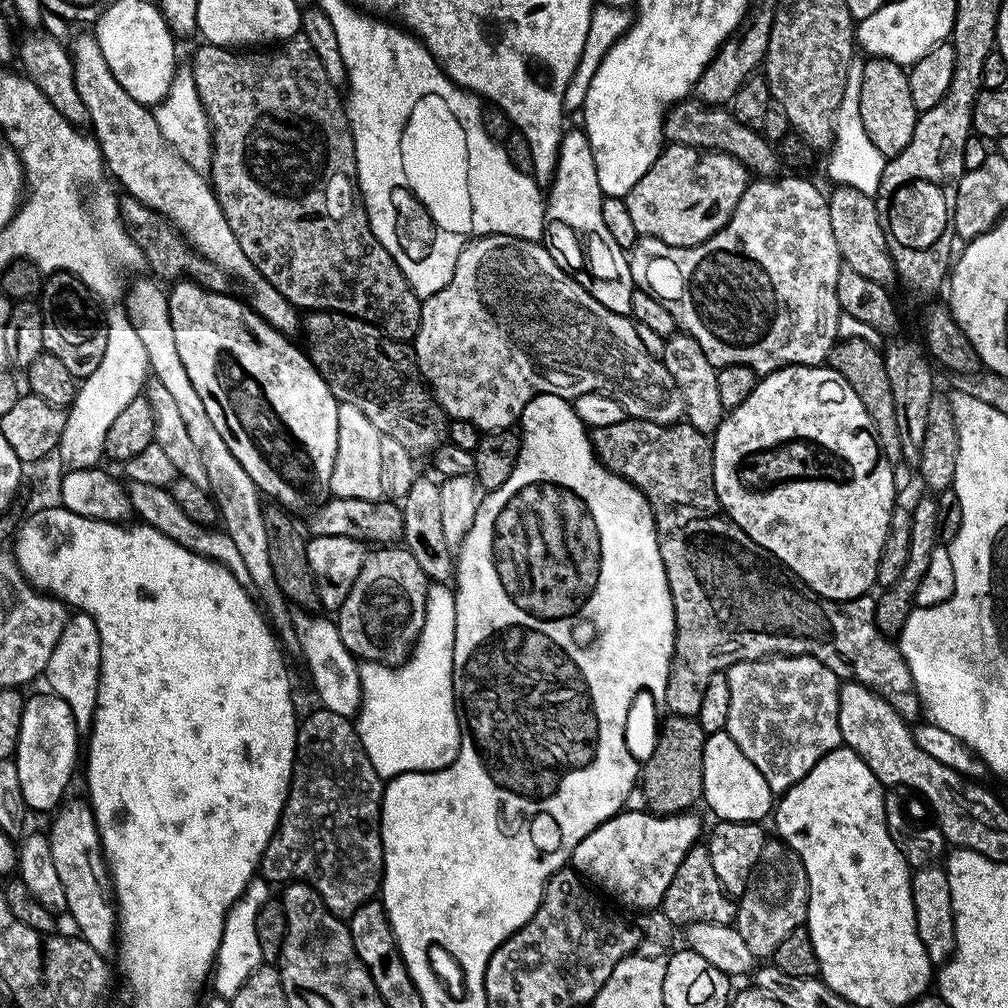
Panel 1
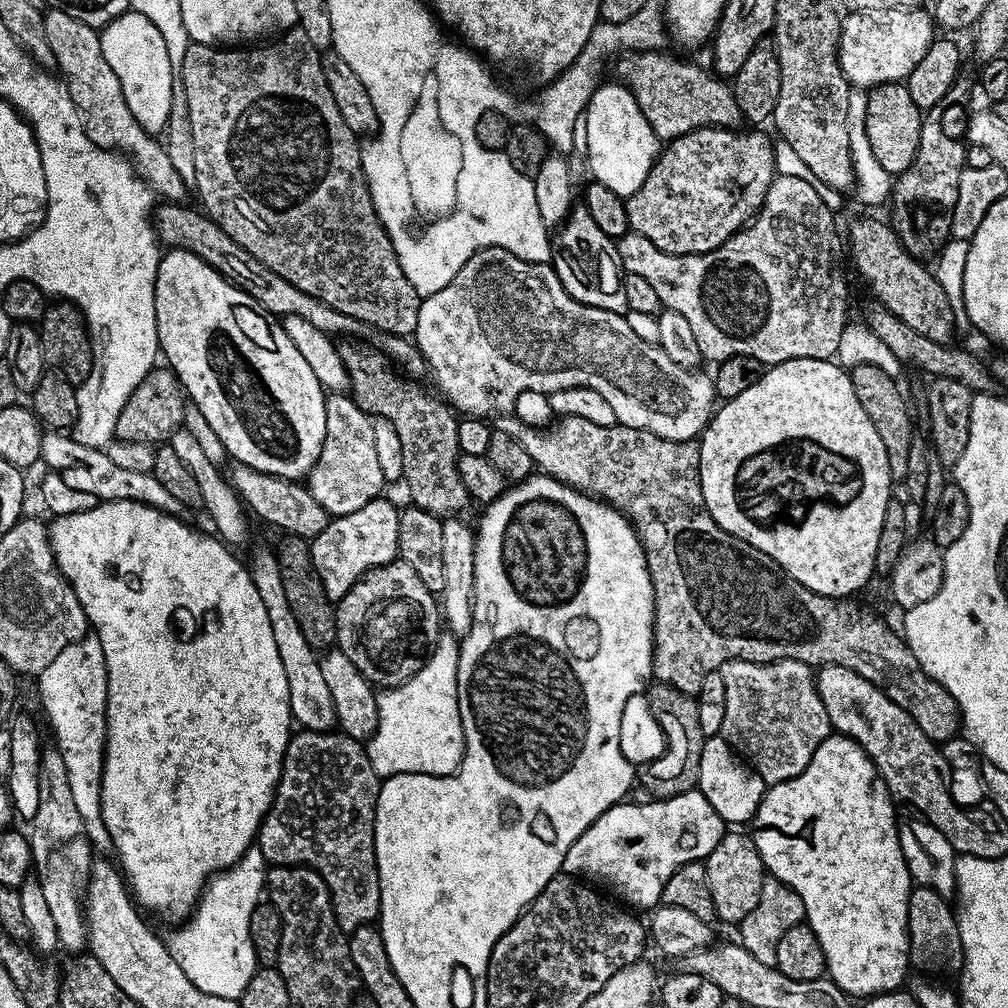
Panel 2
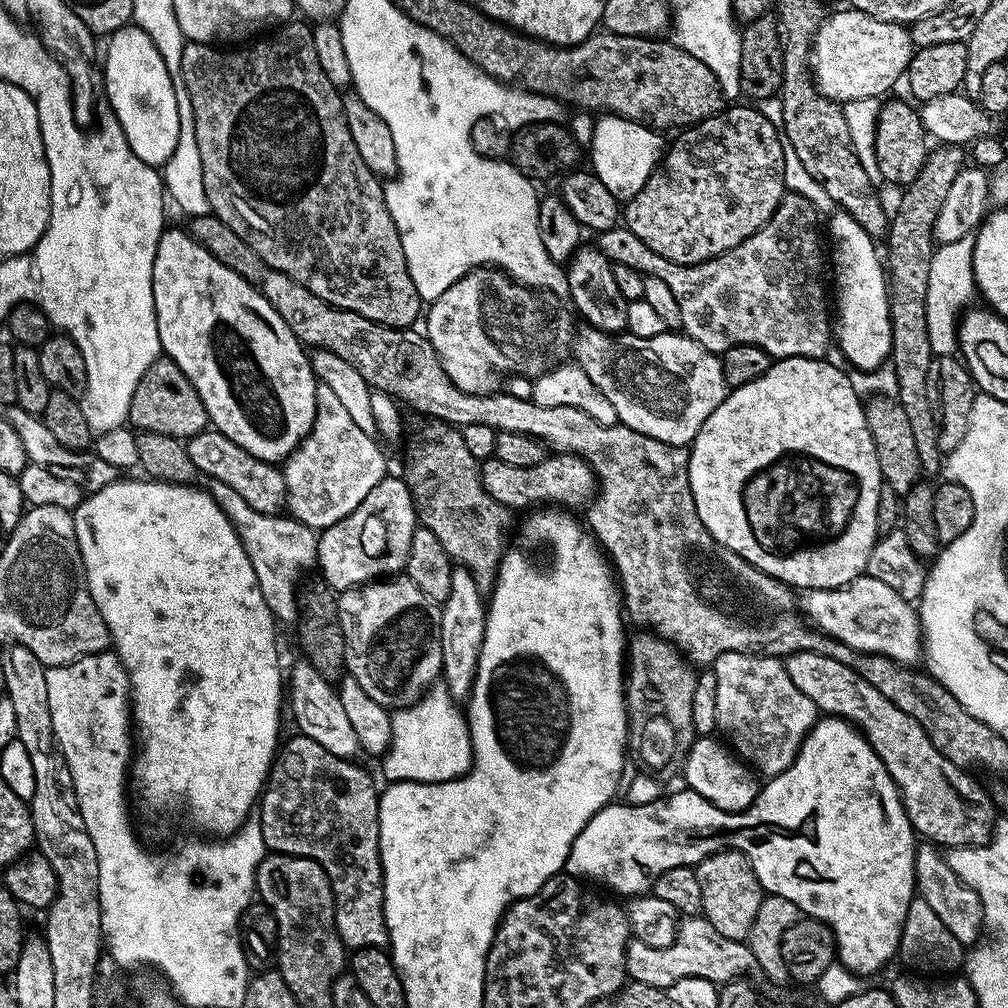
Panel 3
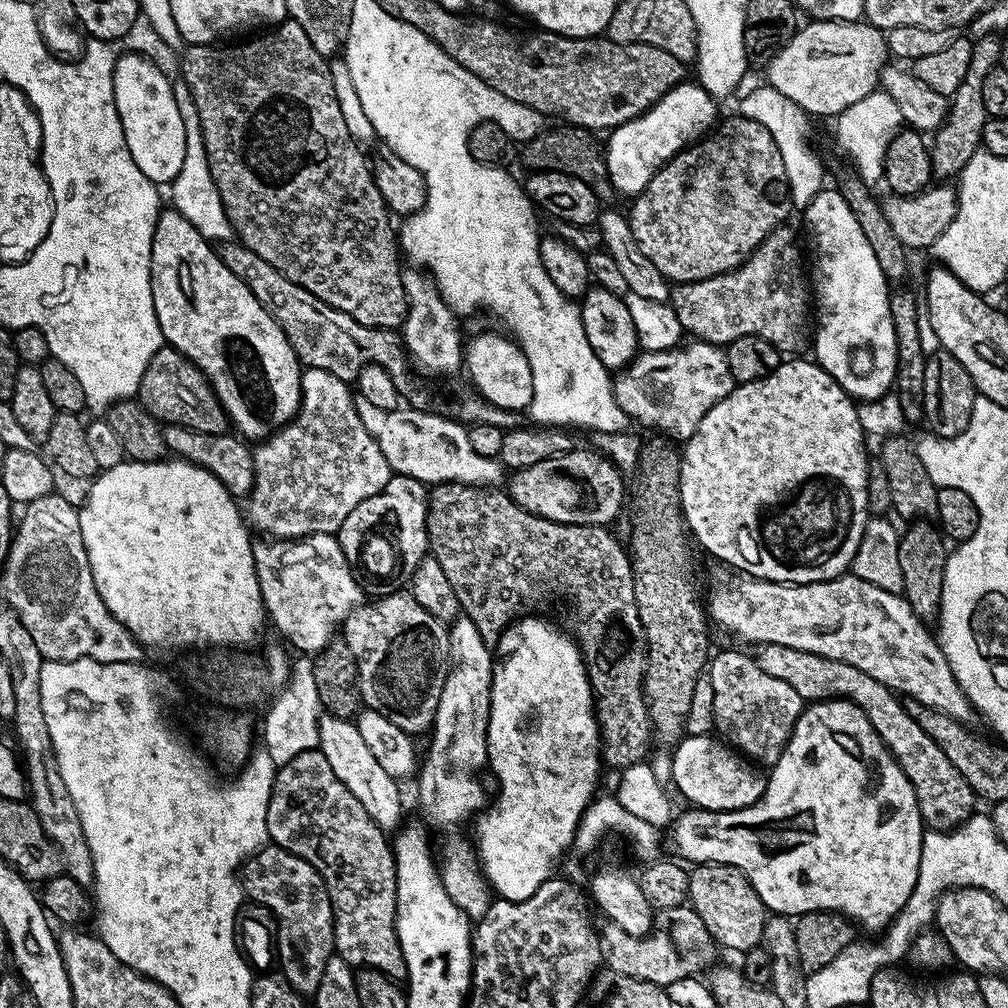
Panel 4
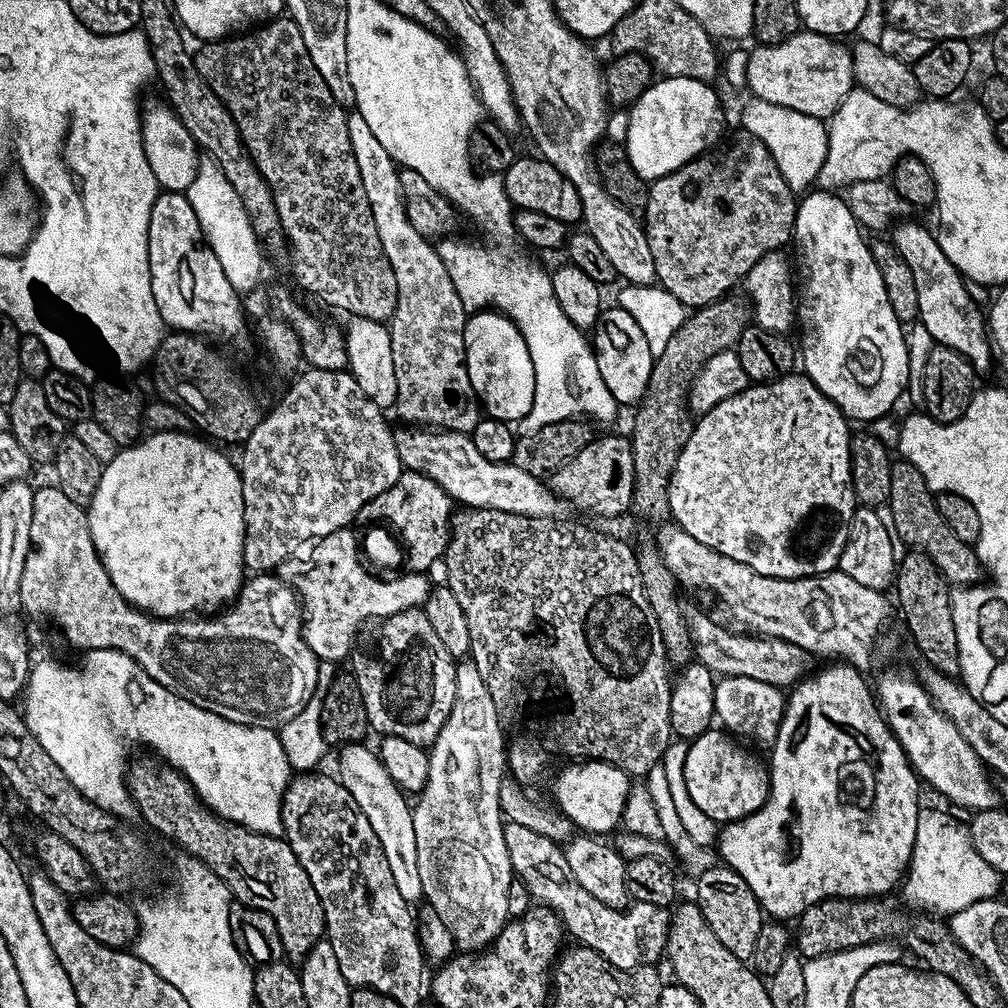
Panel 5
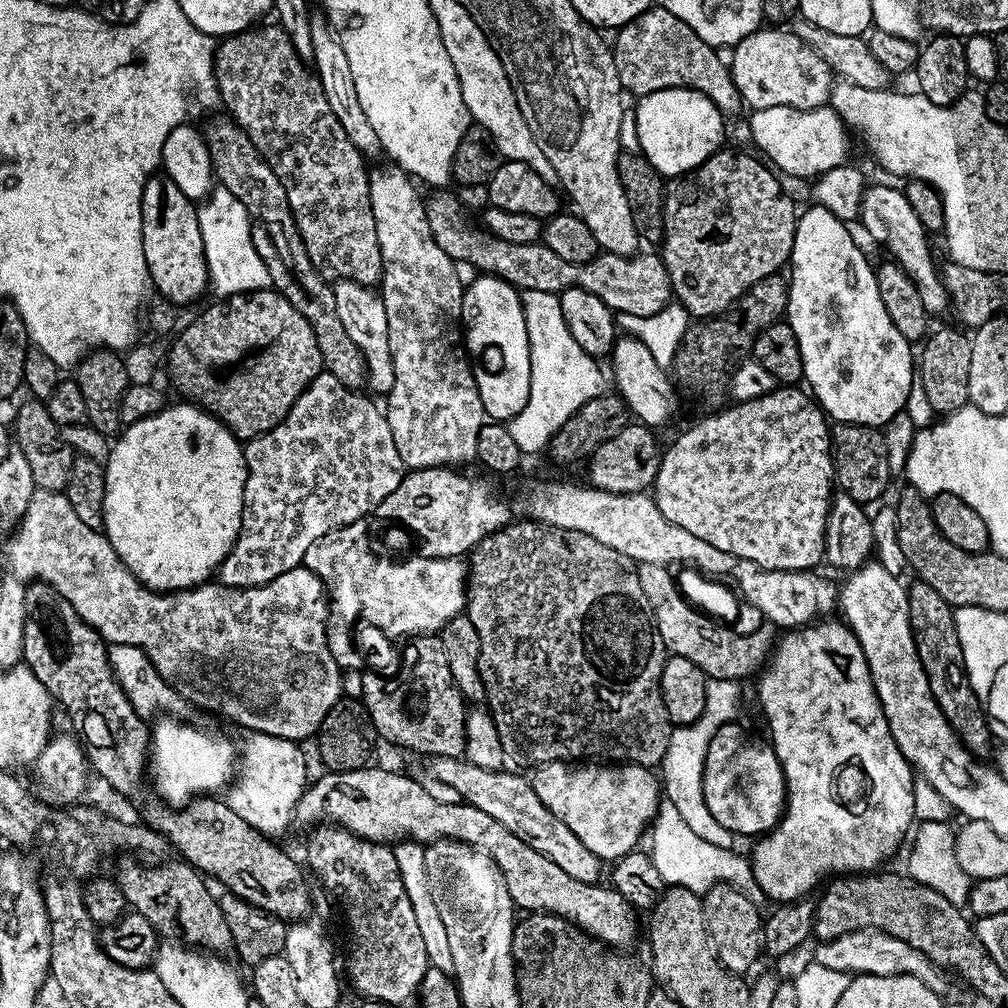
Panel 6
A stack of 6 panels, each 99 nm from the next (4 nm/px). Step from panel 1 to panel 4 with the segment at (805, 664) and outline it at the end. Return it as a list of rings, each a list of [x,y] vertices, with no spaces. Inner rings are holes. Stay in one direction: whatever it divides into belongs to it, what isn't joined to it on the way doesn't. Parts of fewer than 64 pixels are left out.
[[[720,652],[717,656],[715,653],[710,660],[711,672],[710,699],[712,699],[712,716],[716,719],[717,726],[729,736],[727,739],[745,757],[753,761],[765,760],[765,765],[768,766],[775,764],[782,750],[788,745],[788,739],[791,738],[794,726],[806,707],[806,701],[798,694],[798,690],[794,690],[794,686],[790,686],[790,682],[782,682],[782,678],[774,678],[774,674],[766,674],[761,661],[751,660],[744,652]]]

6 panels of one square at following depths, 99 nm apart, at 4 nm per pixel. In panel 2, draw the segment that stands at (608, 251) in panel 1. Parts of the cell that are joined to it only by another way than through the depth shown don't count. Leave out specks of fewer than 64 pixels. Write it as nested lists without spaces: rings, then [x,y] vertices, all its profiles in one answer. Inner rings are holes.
[[[583,206],[573,207],[572,215],[564,221],[555,237],[555,248],[551,263],[554,265],[562,286],[577,300],[586,306],[602,310],[628,312],[626,290],[621,265],[614,255],[613,237],[602,234],[602,229],[588,216]]]

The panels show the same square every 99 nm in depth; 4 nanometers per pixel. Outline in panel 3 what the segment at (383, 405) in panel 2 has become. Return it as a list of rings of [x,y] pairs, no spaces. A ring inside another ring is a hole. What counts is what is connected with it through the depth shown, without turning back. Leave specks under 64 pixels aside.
[[[432,420],[426,424],[428,425],[420,432],[420,441],[409,450],[408,461],[404,464],[404,472],[402,471],[402,479],[412,495],[419,527],[430,530],[438,538],[438,542],[442,542],[442,550],[446,550],[446,554],[459,567],[466,569],[481,590],[491,589],[496,582],[500,559],[504,557],[506,541],[510,536],[508,523],[511,522],[513,513],[494,502],[490,494],[486,494],[480,478],[480,464],[474,454],[466,450],[460,428],[444,424],[441,420]]]

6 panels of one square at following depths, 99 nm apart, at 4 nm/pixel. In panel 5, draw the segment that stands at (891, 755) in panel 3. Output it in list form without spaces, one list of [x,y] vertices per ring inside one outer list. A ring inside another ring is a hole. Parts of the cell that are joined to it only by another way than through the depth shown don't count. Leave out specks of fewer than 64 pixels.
[[[689,611],[686,616],[688,628],[692,631],[692,647],[695,659],[701,660],[717,677],[741,676],[754,678],[758,682],[770,682],[784,690],[809,675],[814,657],[811,652],[773,636],[767,638],[755,634],[734,634],[731,627],[715,624],[704,612]]]

